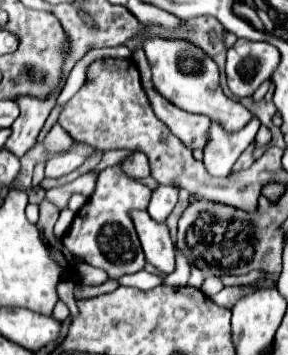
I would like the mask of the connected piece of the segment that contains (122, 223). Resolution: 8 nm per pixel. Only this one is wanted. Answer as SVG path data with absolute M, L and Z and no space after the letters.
M120 165L108 167L98 175L94 195L82 205L76 213L70 229L64 233L62 243L64 247L78 257L80 261L100 267L108 273L110 279L118 279L122 275L132 275L144 269L144 251L140 247L136 229L132 227L132 219L128 219L130 209L146 209L152 189L136 183L132 177L124 175Z

